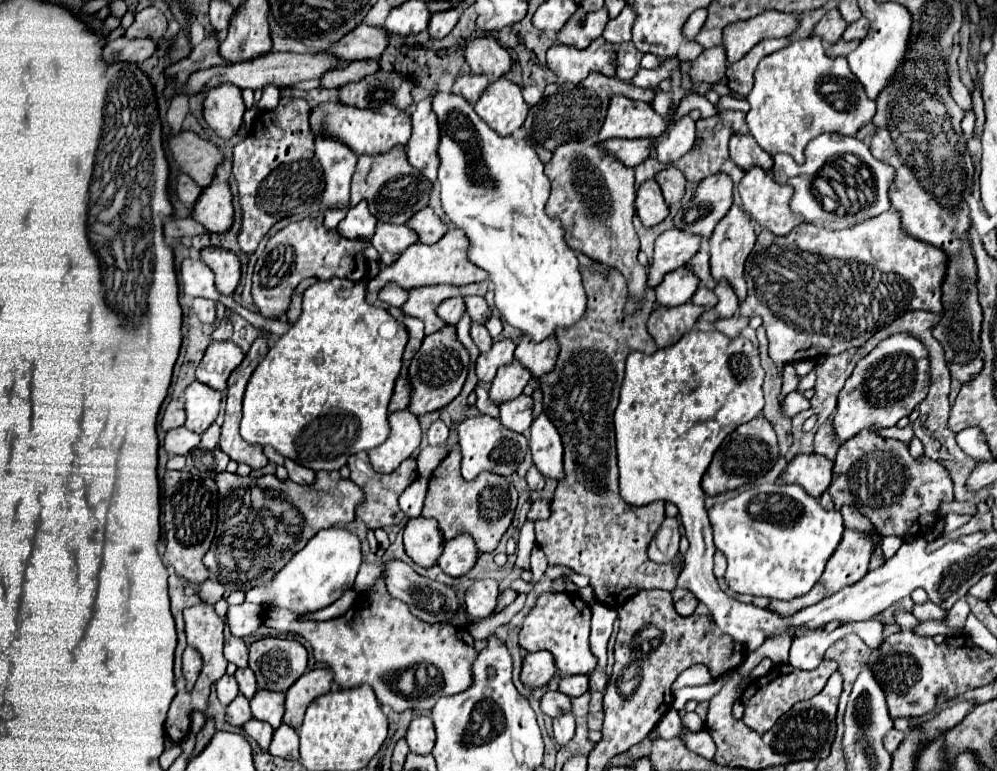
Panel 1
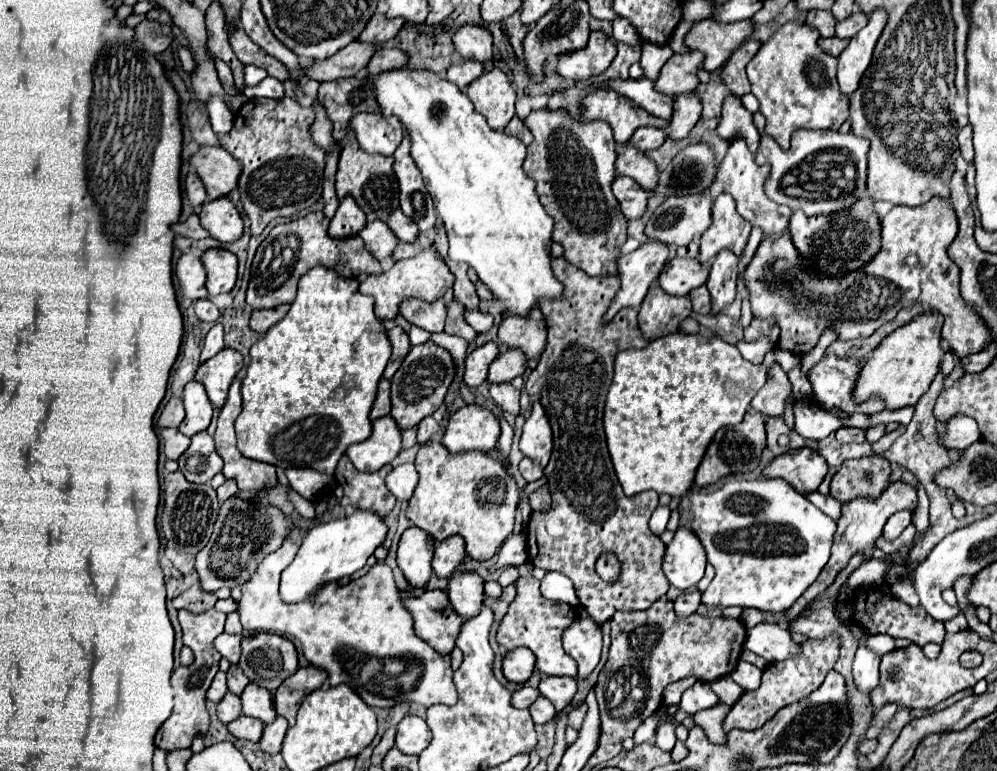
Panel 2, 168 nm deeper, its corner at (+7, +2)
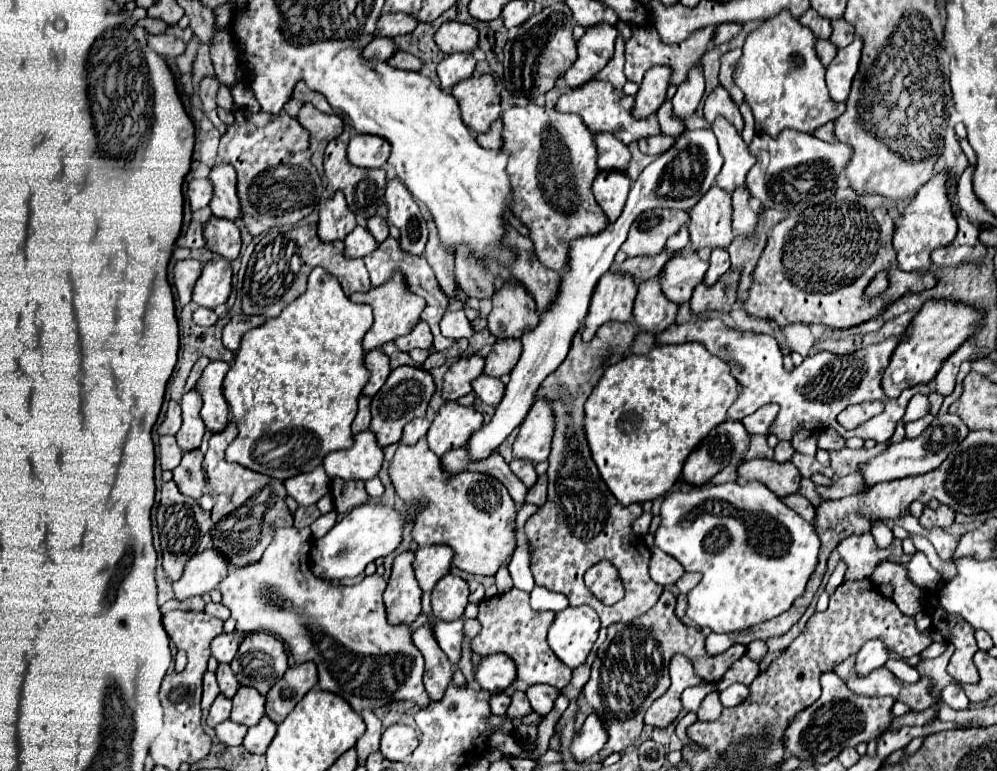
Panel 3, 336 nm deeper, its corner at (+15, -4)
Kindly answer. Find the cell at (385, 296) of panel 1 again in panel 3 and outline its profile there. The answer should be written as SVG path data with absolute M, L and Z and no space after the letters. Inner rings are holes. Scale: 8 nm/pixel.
M422 321L412 329L412 333L404 335L404 337L398 337L394 341L394 345L400 349L400 351L412 351L412 349L426 349L430 351L432 349L432 333L428 329L428 325L424 325Z

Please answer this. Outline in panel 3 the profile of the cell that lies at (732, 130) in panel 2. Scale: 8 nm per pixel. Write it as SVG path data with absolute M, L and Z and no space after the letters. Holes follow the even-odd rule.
M720 85L714 87L714 91L706 97L706 103L704 103L704 119L708 123L712 123L712 117L718 117L718 115L724 115L728 121L732 121L732 125L738 131L744 129L744 119L738 111L738 105L730 99L726 89Z

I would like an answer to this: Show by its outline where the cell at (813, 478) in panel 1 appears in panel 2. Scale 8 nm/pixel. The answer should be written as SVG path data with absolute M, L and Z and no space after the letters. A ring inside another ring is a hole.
M800 447L776 457L762 473L764 477L772 477L772 479L780 477L792 483L796 491L800 491L802 495L808 495L818 489L826 471L828 471L828 463L818 451L810 447Z

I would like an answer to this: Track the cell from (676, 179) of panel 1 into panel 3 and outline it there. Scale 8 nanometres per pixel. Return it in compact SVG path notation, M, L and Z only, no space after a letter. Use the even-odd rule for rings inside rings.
M596 133L594 135L596 151L598 151L598 169L604 171L626 171L630 163L630 151L628 147L618 141L610 133Z

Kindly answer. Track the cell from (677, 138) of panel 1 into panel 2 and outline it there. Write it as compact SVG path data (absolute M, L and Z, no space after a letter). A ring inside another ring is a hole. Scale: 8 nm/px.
M698 93L678 95L678 99L674 101L674 113L672 113L666 137L672 141L686 139L692 127L696 125L696 121L700 119L700 111L702 111L702 105L700 105Z

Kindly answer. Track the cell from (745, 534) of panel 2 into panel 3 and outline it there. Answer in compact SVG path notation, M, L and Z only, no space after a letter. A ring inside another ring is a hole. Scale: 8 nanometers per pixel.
M732 481L732 483L722 483L722 485L700 485L700 487L694 487L690 491L672 491L666 495L664 503L662 503L662 509L660 509L660 527L658 531L654 533L654 545L660 547L664 553L672 555L676 561L680 561L680 565L686 569L686 571L698 571L702 575L700 583L688 593L688 611L686 615L698 623L700 627L708 625L714 633L734 633L734 631L744 631L744 629L750 629L758 623L764 623L764 621L770 621L774 617L778 617L780 613L788 611L792 607L792 603L804 593L804 587L806 587L806 581L810 579L814 567L816 567L816 561L818 561L818 551L820 551L820 539L816 537L816 531L812 527L812 523L804 521L798 513L794 513L792 509L788 509L766 485L760 485L758 481L744 481L744 483L738 483L738 481Z

